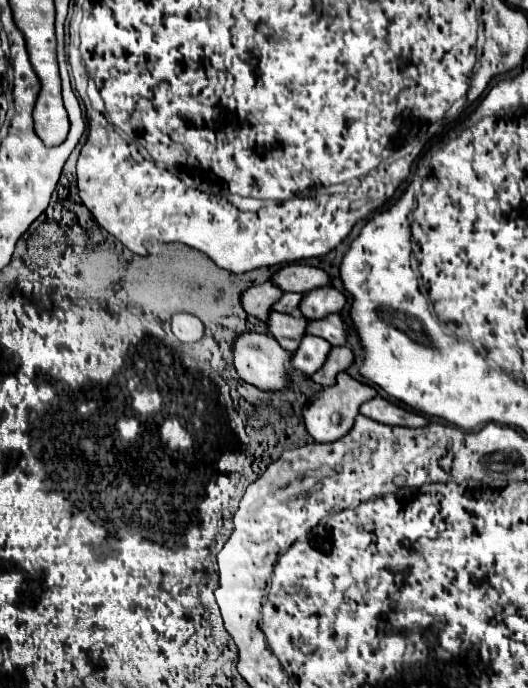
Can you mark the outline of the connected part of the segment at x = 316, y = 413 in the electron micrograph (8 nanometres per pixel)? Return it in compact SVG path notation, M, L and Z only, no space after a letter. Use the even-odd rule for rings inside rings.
M339 373L337 375L337 383L333 387L321 389L311 403L303 409L303 419L305 419L305 427L309 431L309 435L319 441L319 443L327 443L327 441L335 441L341 439L343 435L347 435L351 431L351 427L355 425L355 417L359 413L359 407L363 401L369 401L377 395L377 391L367 385L361 383L357 379L353 379L349 373Z

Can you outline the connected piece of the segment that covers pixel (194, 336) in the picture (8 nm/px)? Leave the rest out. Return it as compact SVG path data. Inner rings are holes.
M177 313L171 319L173 335L183 343L197 343L203 337L203 323L189 313Z

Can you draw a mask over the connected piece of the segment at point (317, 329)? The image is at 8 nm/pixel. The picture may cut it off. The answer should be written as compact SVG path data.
M329 315L325 319L317 319L317 321L309 321L307 325L307 333L309 335L317 335L327 339L331 345L347 345L347 337L349 337L349 327L347 323L339 317L339 315Z

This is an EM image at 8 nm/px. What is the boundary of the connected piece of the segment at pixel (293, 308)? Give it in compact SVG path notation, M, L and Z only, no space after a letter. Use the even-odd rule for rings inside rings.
M283 293L283 297L275 303L275 311L281 311L281 313L289 313L289 315L295 315L299 313L299 305L301 305L301 299L303 295L301 293Z

